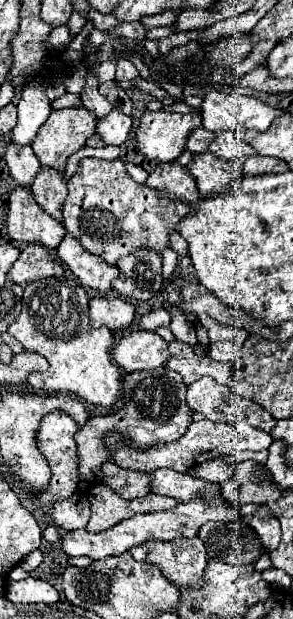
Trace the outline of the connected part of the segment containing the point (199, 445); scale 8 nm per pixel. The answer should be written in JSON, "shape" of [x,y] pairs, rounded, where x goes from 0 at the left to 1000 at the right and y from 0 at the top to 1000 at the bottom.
{"shape":[[[683,679],[662,682],[635,701],[580,717],[546,717],[526,721],[512,727],[457,727],[416,717],[416,711],[396,708],[396,701],[362,704],[362,717],[369,727],[382,730],[382,743],[416,753],[416,756],[444,756],[444,759],[471,759],[471,763],[526,763],[539,756],[662,756],[703,743],[717,743],[724,737],[751,737],[751,733],[812,733],[833,727],[908,727],[928,711],[915,698],[894,698],[881,691],[860,691],[846,685],[751,685],[751,682],[724,682],[724,679]]]}

